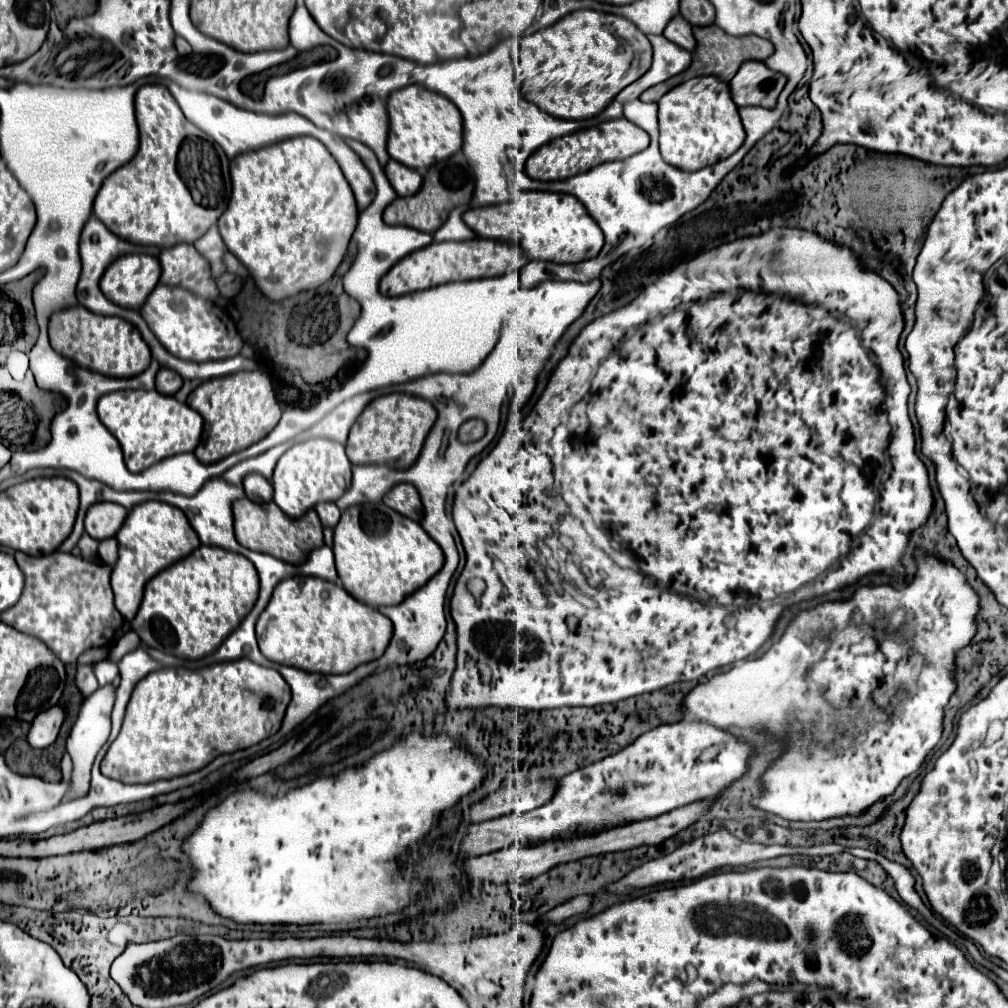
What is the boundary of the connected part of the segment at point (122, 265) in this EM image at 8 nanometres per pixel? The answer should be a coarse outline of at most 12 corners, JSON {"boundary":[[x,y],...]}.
{"boundary":[[121,256],[101,278],[117,306],[139,310],[161,276],[159,260]]}

